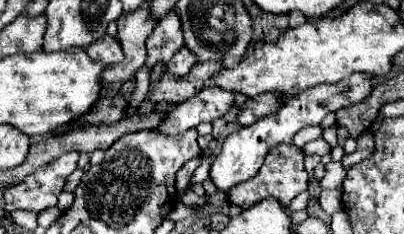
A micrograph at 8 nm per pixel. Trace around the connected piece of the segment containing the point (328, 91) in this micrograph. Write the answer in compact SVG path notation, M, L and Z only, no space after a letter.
M350 75L350 79L344 79L340 83L332 83L332 85L320 85L320 87L312 87L308 91L302 91L296 97L286 97L284 103L280 105L280 109L268 117L258 119L256 123L252 123L250 127L242 127L236 133L228 135L220 155L216 157L212 171L210 171L210 179L212 183L222 189L228 191L234 185L252 179L262 163L264 157L270 153L272 147L278 147L280 143L292 143L292 137L308 125L320 125L320 121L328 115L334 113L342 107L350 107L360 103L362 99L368 97L368 93L372 91L372 77L370 75Z

